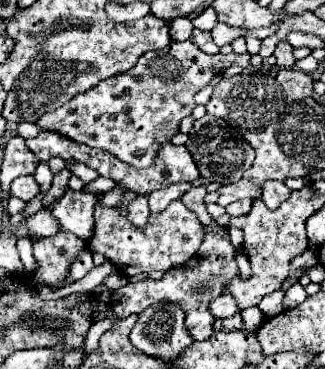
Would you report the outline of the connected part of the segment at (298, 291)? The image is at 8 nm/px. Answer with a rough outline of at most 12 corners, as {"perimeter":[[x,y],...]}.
{"perimeter":[[299,282],[285,292],[283,306],[295,308],[307,298]]}

